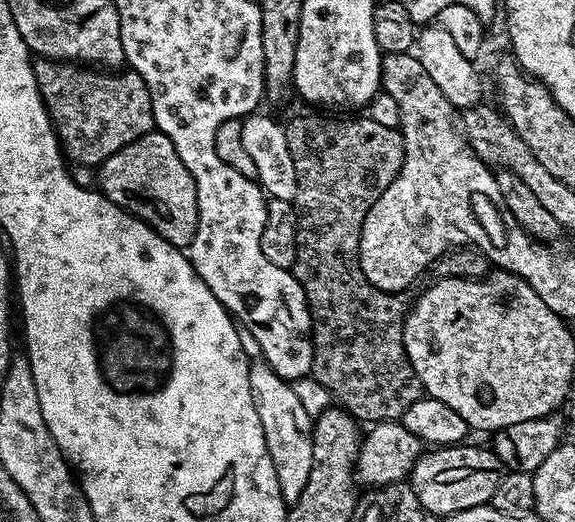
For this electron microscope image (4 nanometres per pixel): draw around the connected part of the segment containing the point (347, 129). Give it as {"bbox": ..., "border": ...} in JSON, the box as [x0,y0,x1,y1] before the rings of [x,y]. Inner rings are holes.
{"bbox":[286,114,425,422],"border":[[[307,114],[299,116],[291,121],[286,121],[286,146],[289,147],[289,154],[293,160],[296,180],[298,182],[297,194],[294,198],[295,216],[298,218],[297,224],[297,258],[291,269],[299,285],[303,287],[303,293],[307,299],[307,305],[311,311],[311,345],[313,346],[313,362],[311,363],[310,375],[315,378],[317,383],[331,393],[332,397],[346,411],[355,417],[356,421],[378,422],[380,420],[402,421],[405,410],[413,406],[413,402],[424,399],[425,389],[423,381],[419,379],[409,358],[405,354],[403,345],[403,319],[407,317],[408,301],[403,301],[404,297],[396,293],[382,292],[371,285],[365,274],[362,273],[358,259],[353,258],[358,253],[362,222],[366,216],[367,208],[377,202],[377,198],[388,189],[389,182],[400,172],[404,160],[403,133],[398,129],[378,125],[373,122],[370,116],[355,118],[353,120],[333,120],[331,118],[314,118]]]}

